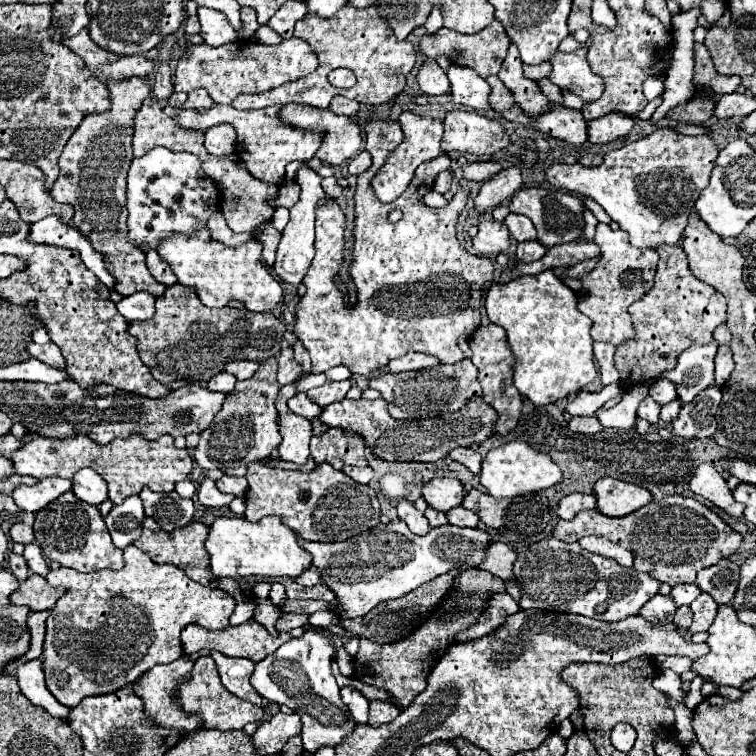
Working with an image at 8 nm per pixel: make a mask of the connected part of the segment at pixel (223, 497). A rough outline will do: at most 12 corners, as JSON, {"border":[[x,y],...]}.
{"border":[[205,477],[198,500],[210,508],[228,506],[236,496],[222,494],[215,482]]}

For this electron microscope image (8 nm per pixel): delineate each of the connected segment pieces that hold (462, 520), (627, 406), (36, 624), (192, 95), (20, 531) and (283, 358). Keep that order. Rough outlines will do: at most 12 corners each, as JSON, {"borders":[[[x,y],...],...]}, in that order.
{"borders":[[[464,506],[448,512],[448,522],[456,526],[480,526],[480,518]],[[650,382],[626,390],[610,410],[600,408],[602,426],[636,428],[636,410]],[[30,612],[30,648],[24,658],[28,662],[40,658],[44,644],[44,622],[48,612]],[[204,88],[188,92],[184,108],[210,108]],[[18,522],[10,528],[14,542],[34,540],[32,526]],[[286,346],[278,356],[278,384],[294,382],[302,366]]]}

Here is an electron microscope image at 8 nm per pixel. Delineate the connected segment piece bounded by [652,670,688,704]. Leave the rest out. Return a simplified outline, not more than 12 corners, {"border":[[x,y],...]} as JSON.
{"border":[[662,670],[654,678],[654,688],[684,704],[688,694],[682,680],[672,670]]}

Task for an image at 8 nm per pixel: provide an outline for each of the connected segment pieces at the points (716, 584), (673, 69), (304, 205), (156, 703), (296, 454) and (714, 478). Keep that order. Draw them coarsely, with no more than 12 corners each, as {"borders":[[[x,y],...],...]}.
{"borders":[[[730,560],[700,570],[696,584],[730,604],[740,566]],[[700,8],[672,16],[674,52],[654,124],[686,104],[694,88]],[[300,168],[274,272],[298,286],[314,258],[314,208],[322,178]],[[188,656],[154,666],[134,684],[144,714],[162,728],[194,732],[198,714],[178,700],[190,678]],[[280,414],[280,460],[304,464],[310,456],[310,420]],[[700,464],[690,490],[730,516],[740,518],[744,506],[732,498],[726,480],[710,464]]]}

